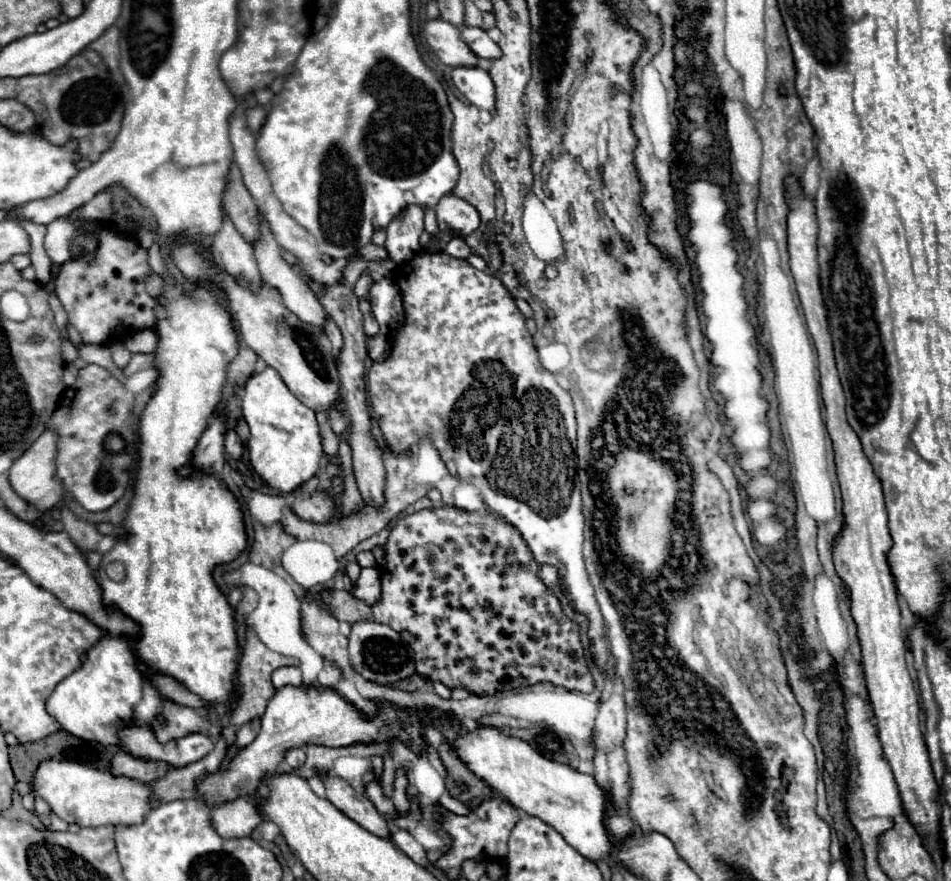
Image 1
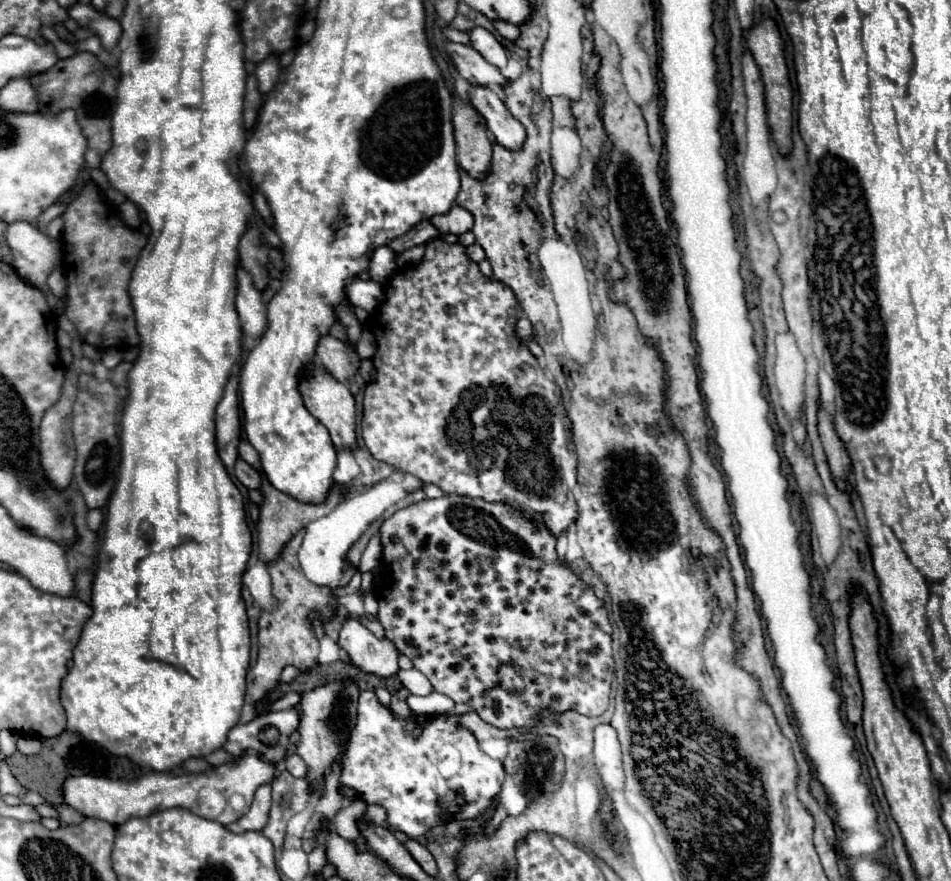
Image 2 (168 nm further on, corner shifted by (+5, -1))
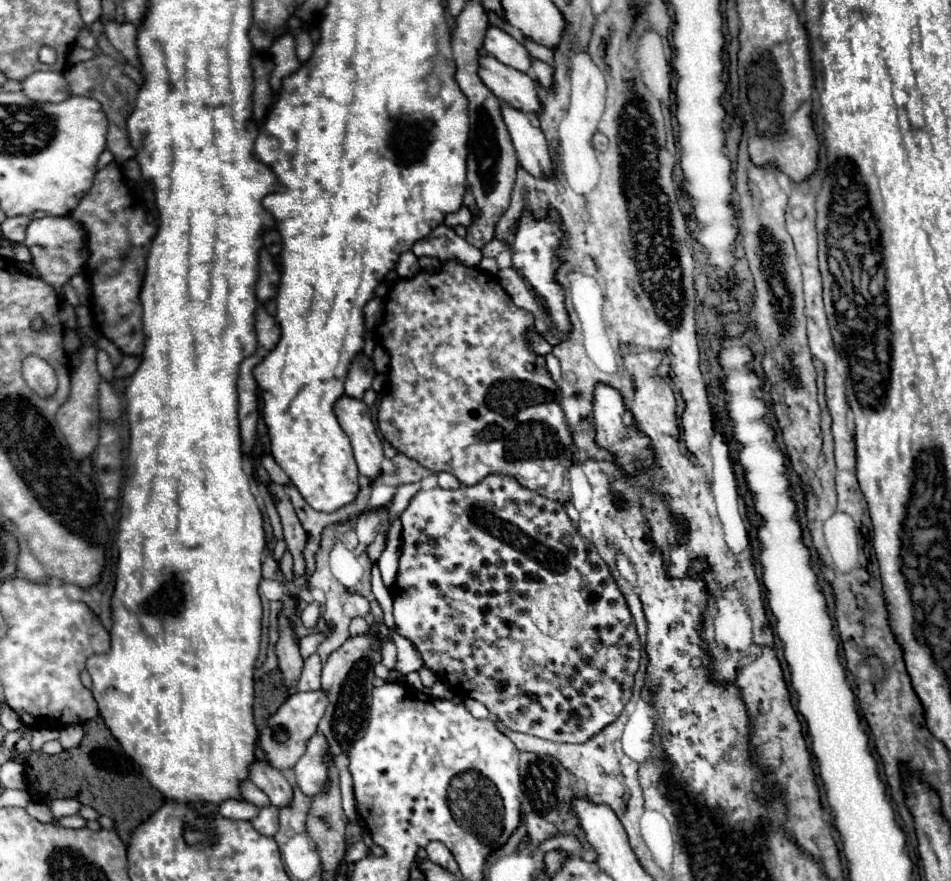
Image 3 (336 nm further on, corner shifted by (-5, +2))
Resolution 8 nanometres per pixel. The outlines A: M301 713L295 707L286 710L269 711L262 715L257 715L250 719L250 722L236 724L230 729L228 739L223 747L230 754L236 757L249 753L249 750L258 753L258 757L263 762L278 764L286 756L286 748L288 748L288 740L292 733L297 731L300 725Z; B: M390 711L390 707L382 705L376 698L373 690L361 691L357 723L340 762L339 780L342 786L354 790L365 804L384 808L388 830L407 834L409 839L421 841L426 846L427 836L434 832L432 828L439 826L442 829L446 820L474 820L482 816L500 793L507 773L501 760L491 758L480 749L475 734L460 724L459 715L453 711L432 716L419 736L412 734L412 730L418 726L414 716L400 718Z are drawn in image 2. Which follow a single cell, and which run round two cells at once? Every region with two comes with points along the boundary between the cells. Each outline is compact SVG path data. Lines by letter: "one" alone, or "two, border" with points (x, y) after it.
A: one
B: one

